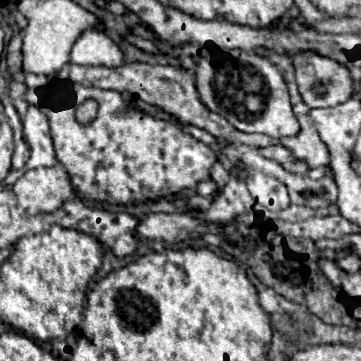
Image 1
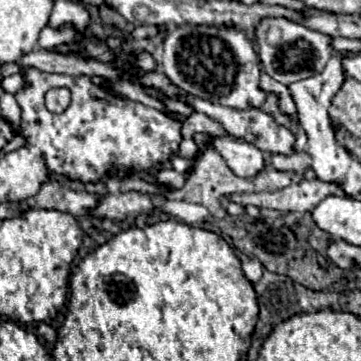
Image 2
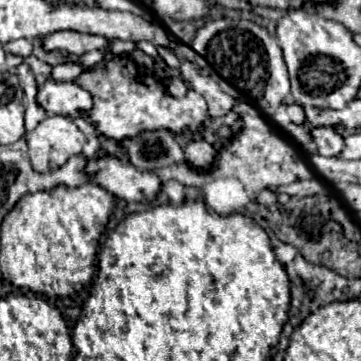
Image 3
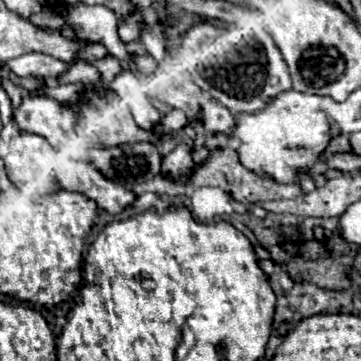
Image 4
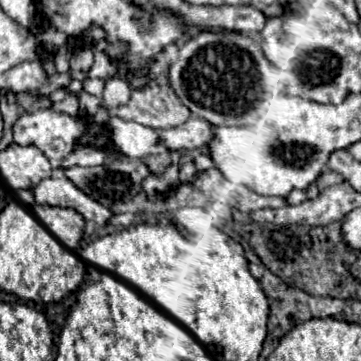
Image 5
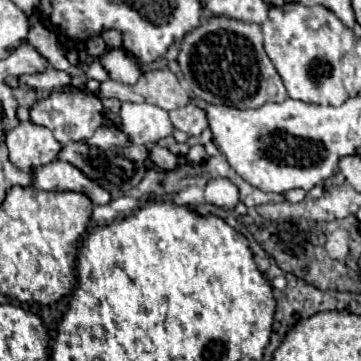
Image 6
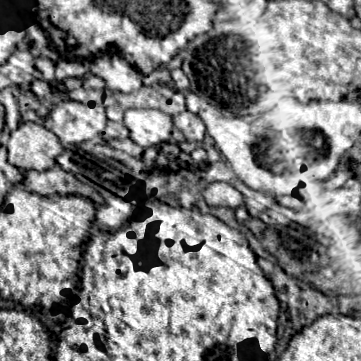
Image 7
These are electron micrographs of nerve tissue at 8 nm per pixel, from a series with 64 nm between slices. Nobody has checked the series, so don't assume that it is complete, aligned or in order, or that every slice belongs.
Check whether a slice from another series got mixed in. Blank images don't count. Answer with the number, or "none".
none

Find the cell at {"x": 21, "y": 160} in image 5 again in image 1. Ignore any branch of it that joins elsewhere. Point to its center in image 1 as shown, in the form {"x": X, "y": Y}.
{"x": 39, "y": 191}

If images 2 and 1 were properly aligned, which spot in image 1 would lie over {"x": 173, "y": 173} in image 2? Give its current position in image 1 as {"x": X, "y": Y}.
{"x": 196, "y": 196}

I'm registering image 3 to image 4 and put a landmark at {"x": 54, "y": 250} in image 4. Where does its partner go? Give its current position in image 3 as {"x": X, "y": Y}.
{"x": 68, "y": 240}

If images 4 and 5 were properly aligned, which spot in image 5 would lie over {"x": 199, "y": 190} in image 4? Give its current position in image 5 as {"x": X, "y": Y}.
{"x": 185, "y": 210}

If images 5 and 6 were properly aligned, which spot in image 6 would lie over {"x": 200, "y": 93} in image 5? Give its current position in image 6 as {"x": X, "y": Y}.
{"x": 207, "y": 79}

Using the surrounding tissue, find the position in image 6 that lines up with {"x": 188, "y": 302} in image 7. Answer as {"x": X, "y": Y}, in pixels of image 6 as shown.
{"x": 185, "y": 296}

